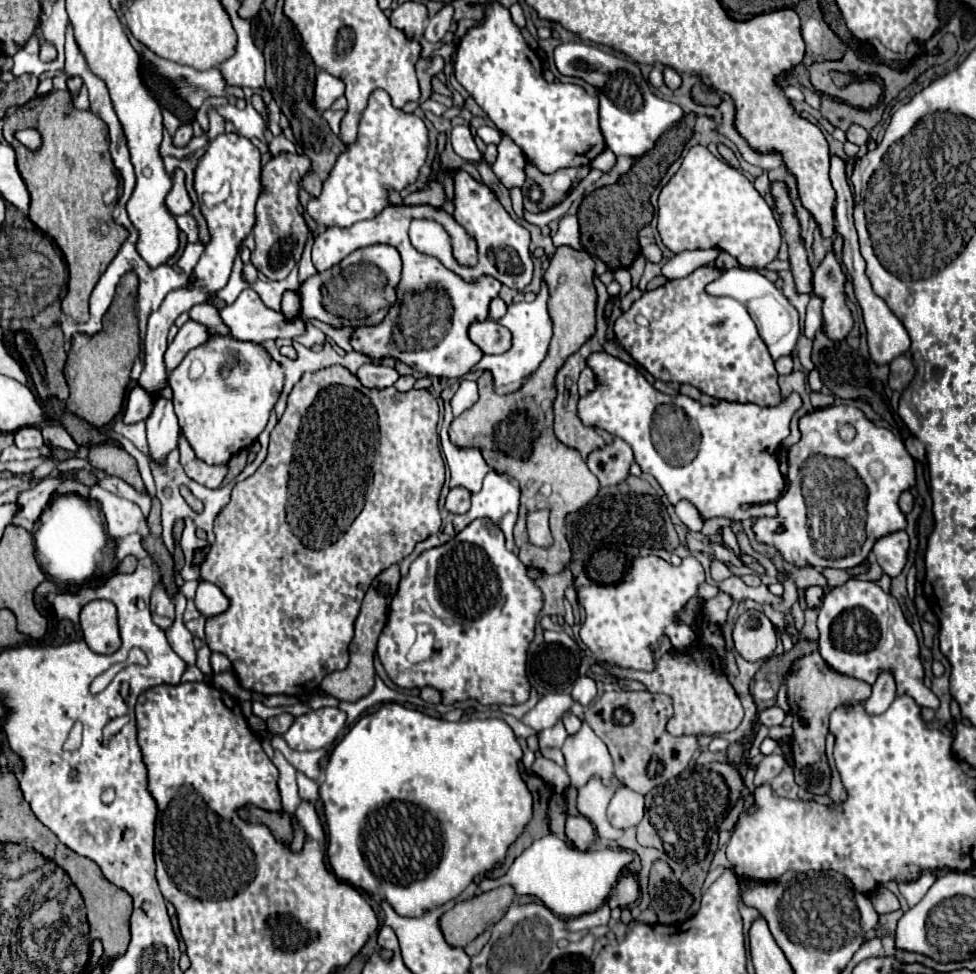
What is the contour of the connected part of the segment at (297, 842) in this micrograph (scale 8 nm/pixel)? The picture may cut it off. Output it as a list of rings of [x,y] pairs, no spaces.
[[[295,815],[292,817],[292,824],[294,828],[294,837],[290,844],[290,848],[293,850],[293,852],[298,852],[303,848],[306,834],[303,828],[300,827],[301,825],[299,823],[299,820]]]

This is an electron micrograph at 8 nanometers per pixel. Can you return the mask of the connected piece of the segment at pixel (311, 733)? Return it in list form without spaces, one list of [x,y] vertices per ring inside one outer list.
[[[321,708],[295,718],[293,726],[281,738],[293,750],[331,748],[339,730],[345,724],[345,712],[339,708]]]

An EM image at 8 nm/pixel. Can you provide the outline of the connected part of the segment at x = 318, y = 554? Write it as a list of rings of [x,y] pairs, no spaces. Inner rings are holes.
[[[329,366],[311,374],[303,374],[301,380],[293,386],[291,396],[287,398],[285,414],[271,432],[267,458],[255,470],[255,474],[235,484],[229,504],[215,518],[215,542],[201,564],[201,578],[219,586],[231,600],[227,612],[207,618],[205,642],[213,652],[221,652],[231,660],[233,672],[245,690],[253,690],[265,696],[303,696],[319,690],[321,680],[327,674],[333,670],[343,670],[349,664],[353,624],[369,584],[385,568],[407,558],[417,542],[427,540],[441,526],[437,502],[445,482],[445,462],[439,452],[437,420],[439,406],[429,390],[371,390],[361,386],[357,376],[351,374],[345,366]],[[329,384],[349,384],[351,388],[361,388],[361,392],[373,400],[379,416],[381,444],[377,450],[377,460],[373,464],[373,484],[369,488],[369,496],[365,496],[365,510],[361,510],[361,516],[357,516],[357,520],[353,520],[347,530],[339,526],[343,524],[343,512],[339,512],[341,506],[335,506],[333,516],[325,518],[319,528],[315,524],[309,526],[309,530],[303,530],[301,542],[291,532],[289,524],[285,524],[285,484],[289,482],[293,442],[297,438],[301,420],[319,390],[327,388]]]

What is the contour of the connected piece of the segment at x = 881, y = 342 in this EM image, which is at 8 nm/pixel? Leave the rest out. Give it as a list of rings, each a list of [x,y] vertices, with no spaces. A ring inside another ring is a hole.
[[[833,156],[831,160],[831,182],[833,188],[837,192],[837,204],[835,204],[835,218],[837,218],[837,230],[843,236],[843,266],[853,282],[855,288],[855,296],[859,300],[859,306],[863,310],[863,318],[865,318],[865,326],[867,326],[867,342],[869,342],[869,350],[871,350],[871,360],[877,364],[889,364],[893,358],[905,354],[909,350],[909,334],[905,330],[905,326],[899,322],[899,318],[889,310],[889,306],[885,304],[885,300],[881,300],[869,284],[869,278],[865,274],[865,260],[859,252],[859,242],[857,242],[857,230],[853,226],[853,194],[849,190],[847,178],[845,178],[845,164],[841,158]]]

